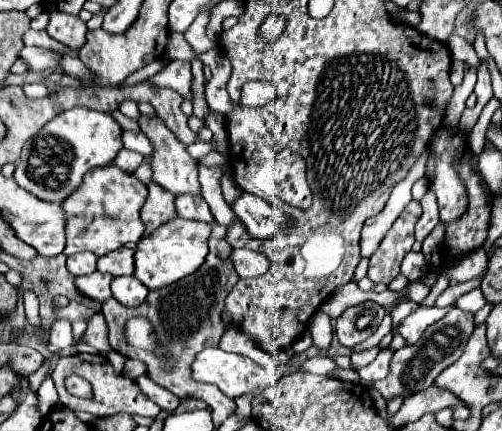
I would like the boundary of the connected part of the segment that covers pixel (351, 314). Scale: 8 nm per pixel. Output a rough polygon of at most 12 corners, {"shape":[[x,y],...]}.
{"shape":[[376,302],[346,308],[336,318],[342,346],[356,346],[380,326]]}

